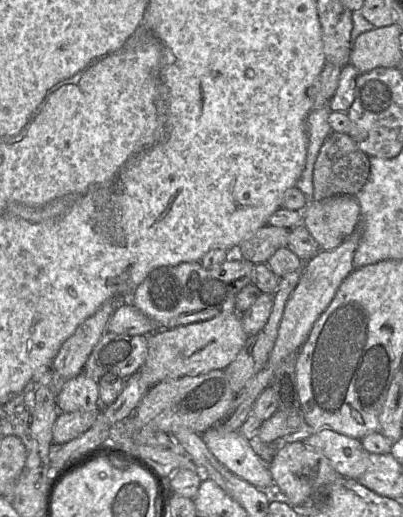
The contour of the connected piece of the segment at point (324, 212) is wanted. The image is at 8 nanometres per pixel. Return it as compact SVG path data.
M337 195L308 202L302 224L318 243L321 251L339 247L360 223L361 208L355 196Z

